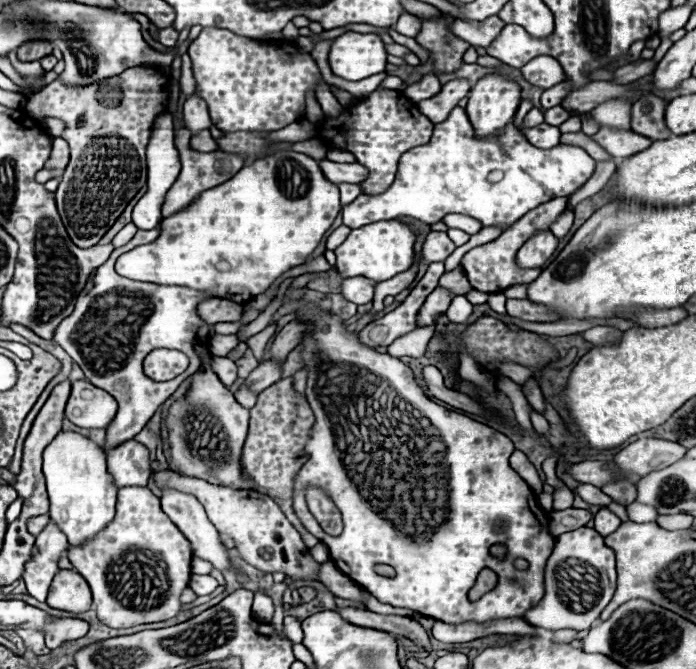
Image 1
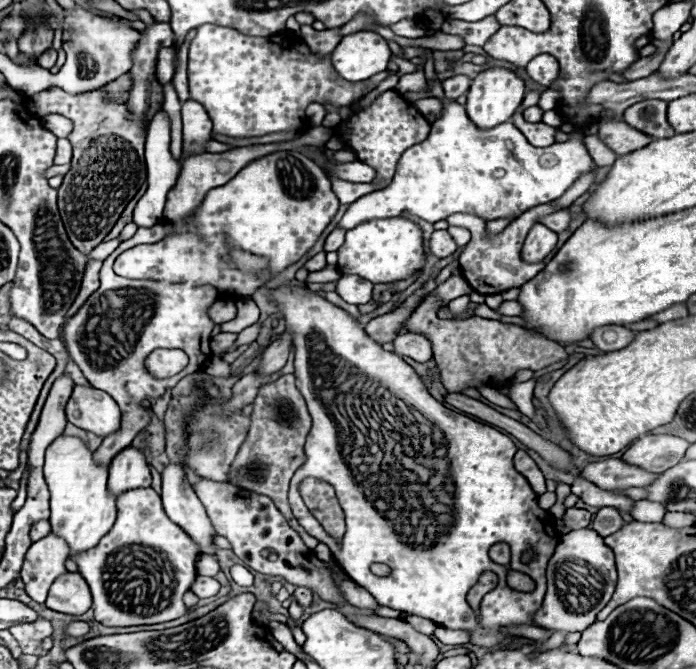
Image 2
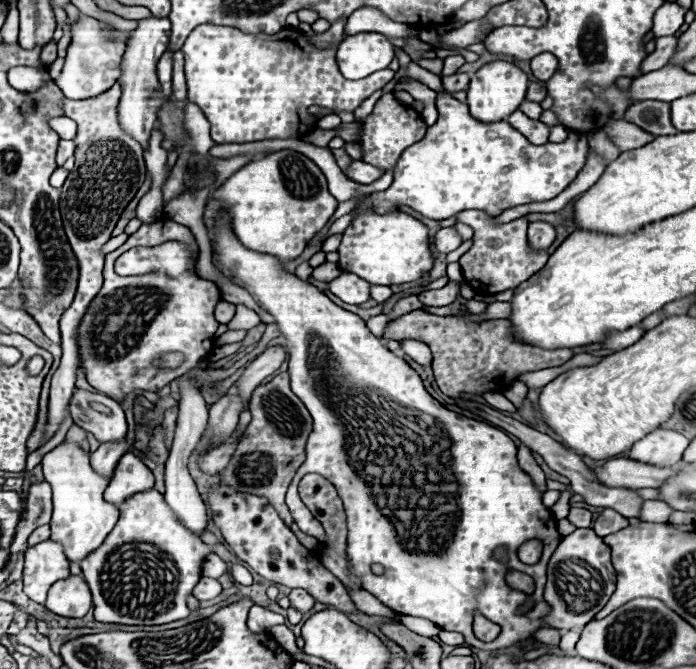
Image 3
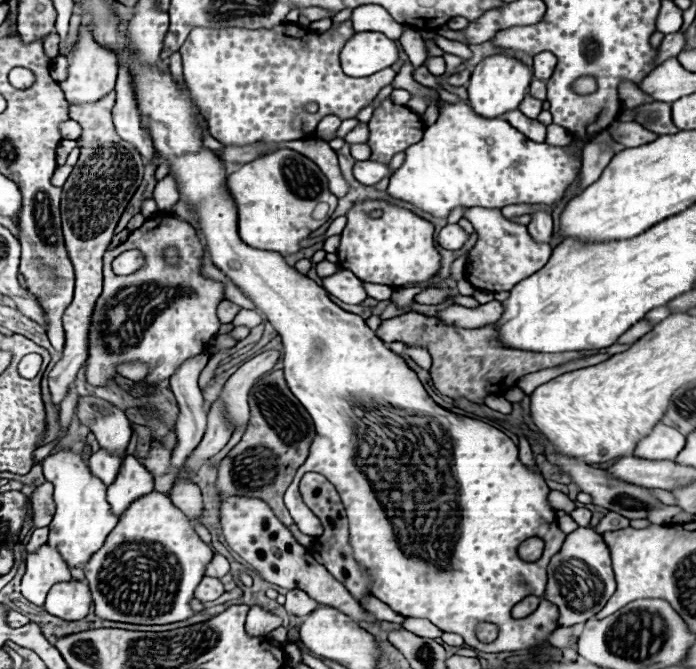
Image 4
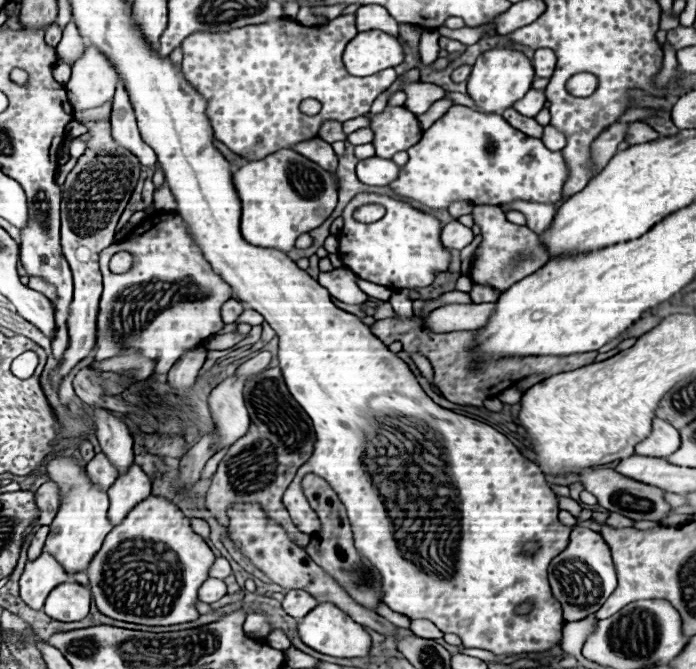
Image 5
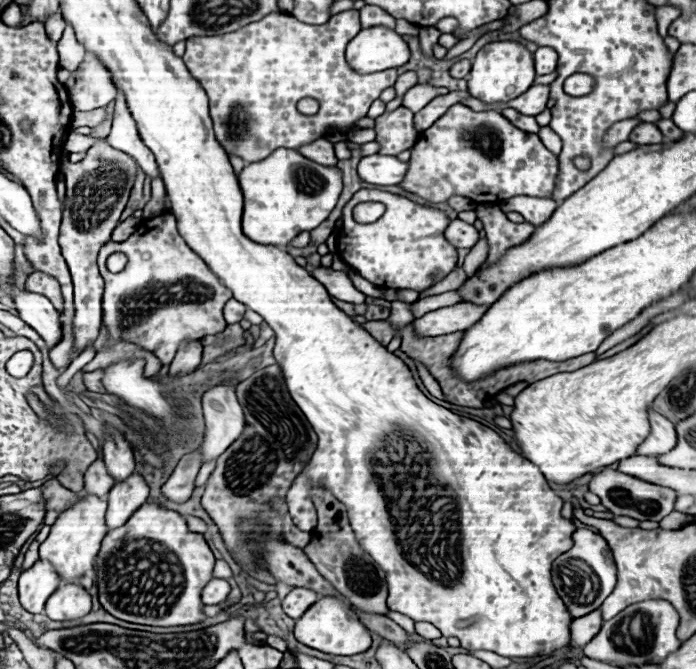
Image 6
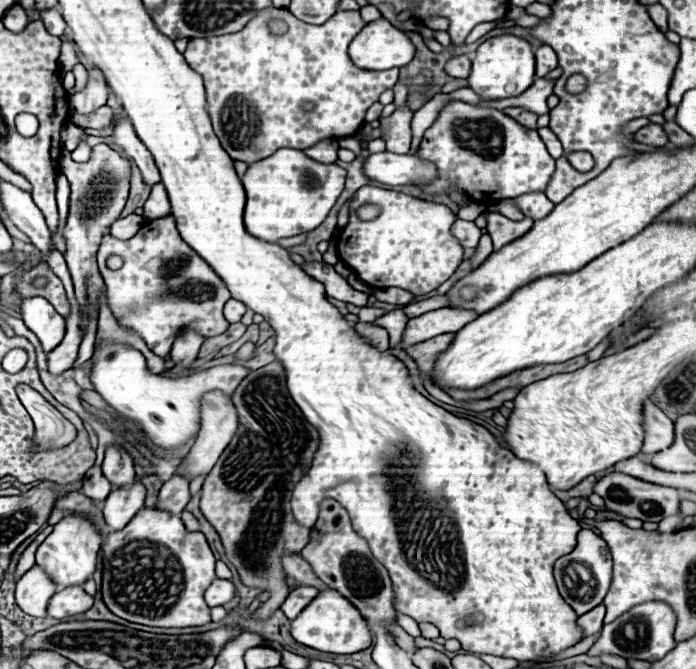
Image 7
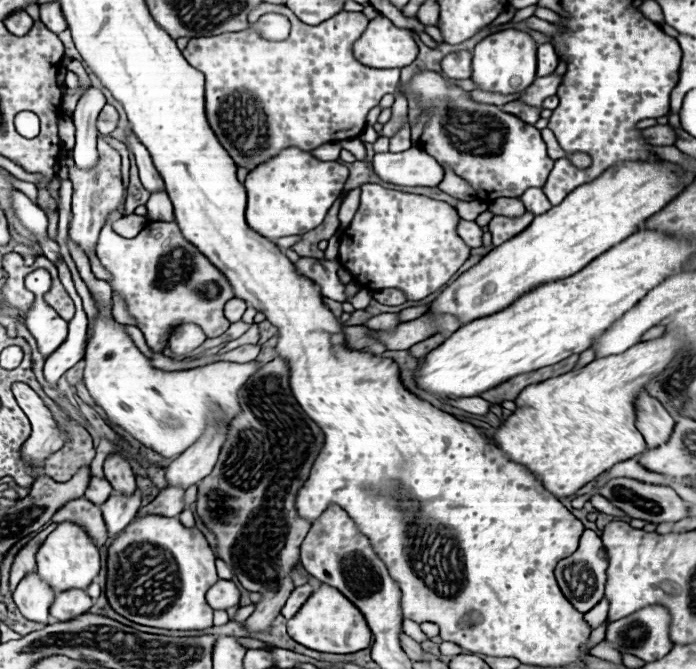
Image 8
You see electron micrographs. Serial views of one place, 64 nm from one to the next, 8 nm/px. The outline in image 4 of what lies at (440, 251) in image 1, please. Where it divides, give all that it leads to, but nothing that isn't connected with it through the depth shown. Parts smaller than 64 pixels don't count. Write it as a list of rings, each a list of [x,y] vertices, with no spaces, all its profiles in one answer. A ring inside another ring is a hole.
[[[448,224],[438,234],[438,246],[446,250],[460,250],[468,238],[470,234],[466,234],[458,224]]]

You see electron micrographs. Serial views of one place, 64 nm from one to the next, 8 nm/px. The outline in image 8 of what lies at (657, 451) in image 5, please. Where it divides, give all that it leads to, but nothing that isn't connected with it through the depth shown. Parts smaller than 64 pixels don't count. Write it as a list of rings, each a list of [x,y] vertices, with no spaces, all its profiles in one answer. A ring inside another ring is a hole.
[[[642,390],[636,398],[636,428],[642,432],[648,448],[656,448],[670,438],[674,418],[656,398]]]

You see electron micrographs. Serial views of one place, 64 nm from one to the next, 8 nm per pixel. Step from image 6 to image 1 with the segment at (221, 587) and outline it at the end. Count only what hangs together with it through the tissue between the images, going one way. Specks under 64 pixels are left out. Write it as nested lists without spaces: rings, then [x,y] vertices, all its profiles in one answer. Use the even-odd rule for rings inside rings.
[[[192,574],[190,588],[192,588],[198,596],[208,596],[208,594],[212,594],[212,592],[218,588],[218,582],[216,582],[212,576],[196,576],[196,574]]]

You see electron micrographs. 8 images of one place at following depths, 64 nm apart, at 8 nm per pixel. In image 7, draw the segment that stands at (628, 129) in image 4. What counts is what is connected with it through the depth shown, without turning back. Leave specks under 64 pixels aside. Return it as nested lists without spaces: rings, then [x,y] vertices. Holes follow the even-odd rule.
[[[648,124],[644,128],[640,128],[634,134],[636,142],[640,144],[650,144],[650,146],[666,146],[668,144],[668,134],[664,132],[664,128],[660,124]]]

